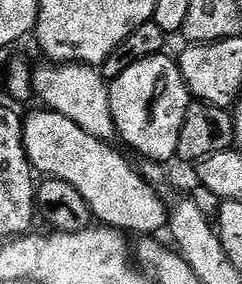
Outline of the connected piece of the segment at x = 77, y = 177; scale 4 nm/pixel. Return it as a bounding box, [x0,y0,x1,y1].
[23,109,169,237]

